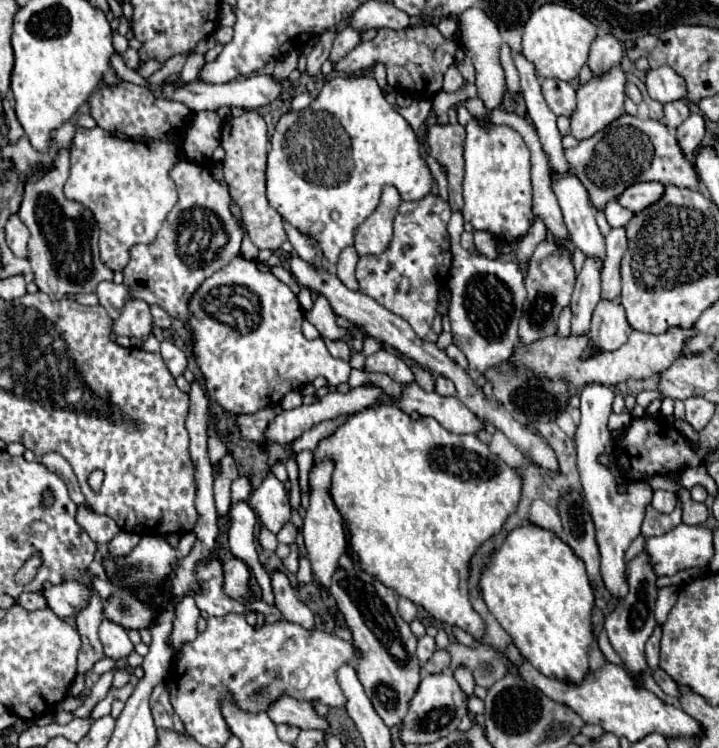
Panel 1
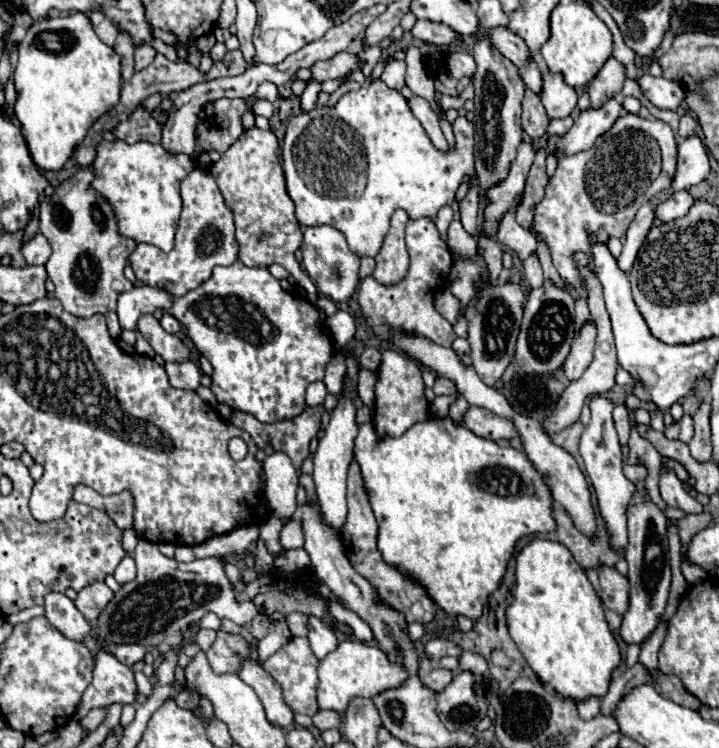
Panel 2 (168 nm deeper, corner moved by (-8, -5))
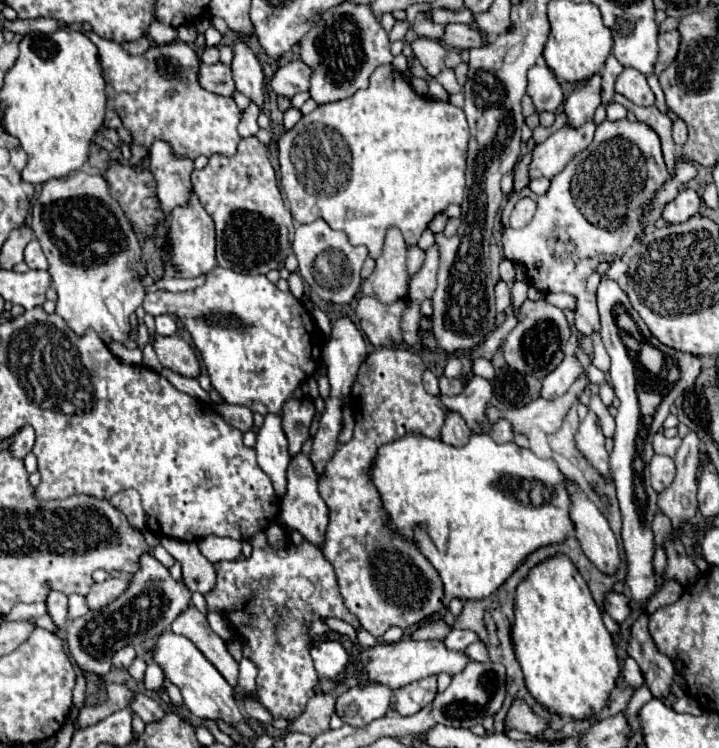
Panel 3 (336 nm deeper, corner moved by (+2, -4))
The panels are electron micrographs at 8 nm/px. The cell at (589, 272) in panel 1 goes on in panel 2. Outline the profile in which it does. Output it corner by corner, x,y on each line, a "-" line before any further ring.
586,323
582,329
580,337
574,339
572,351
564,363
564,377
568,381
576,381
582,377
586,367
592,363
592,353
594,353
594,339
596,339
596,329
592,323

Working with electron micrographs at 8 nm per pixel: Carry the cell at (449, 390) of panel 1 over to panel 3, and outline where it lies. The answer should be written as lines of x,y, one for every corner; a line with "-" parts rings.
448,412
446,422
442,426
442,440
452,446
462,446
468,442
470,434
472,430
466,426
462,416
458,416
458,412

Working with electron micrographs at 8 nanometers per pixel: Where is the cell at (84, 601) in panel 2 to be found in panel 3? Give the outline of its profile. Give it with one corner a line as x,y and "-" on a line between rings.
108,578
108,580
102,582
102,584
92,584
92,588
90,588
88,596
86,596
88,608
96,610
96,608
102,608
102,606
110,604
110,602
116,600
126,588
128,588
128,580
126,580
126,578

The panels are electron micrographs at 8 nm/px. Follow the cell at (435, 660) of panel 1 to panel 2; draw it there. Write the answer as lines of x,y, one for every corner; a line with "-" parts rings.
434,667
434,669
430,669
430,673
426,677
422,677
422,683
436,693
440,693
450,681
452,681
452,673
442,667

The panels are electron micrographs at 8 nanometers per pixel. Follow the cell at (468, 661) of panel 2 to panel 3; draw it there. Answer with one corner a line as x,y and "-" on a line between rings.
482,642
470,644
470,648
466,648
466,656
474,662
486,662
488,660
488,652
486,652
486,646

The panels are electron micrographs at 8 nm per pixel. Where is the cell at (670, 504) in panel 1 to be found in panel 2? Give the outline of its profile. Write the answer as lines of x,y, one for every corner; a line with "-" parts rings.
662,467
662,471
664,473
660,475
660,495
668,503
668,507
678,507
686,513
702,513
702,505
684,491
682,481
676,477
676,473
672,473
672,469
668,467

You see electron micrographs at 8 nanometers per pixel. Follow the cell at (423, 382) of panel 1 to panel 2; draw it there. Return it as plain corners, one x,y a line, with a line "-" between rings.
438,377
438,379
436,379
436,385
434,385
434,393
436,393
436,395
456,395
458,389
456,389
456,385
454,385
450,379

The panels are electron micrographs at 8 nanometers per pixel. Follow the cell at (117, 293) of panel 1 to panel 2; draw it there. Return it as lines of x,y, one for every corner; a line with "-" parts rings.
240,261
228,267
214,267
212,277
206,283
182,297
174,297
166,289
148,285
134,287
132,291
120,293
116,313
120,317
122,329
134,329
140,315
154,313
156,309
170,313
182,325
186,325
196,349
212,363
214,375
210,389
216,395
218,403
252,413
262,423
286,421
300,415
306,407
306,387
314,381
322,381
324,369
332,357
332,341
324,333
318,311
304,297
300,303
296,295
282,291
278,279
272,277
268,269
248,269
246,265
240,265

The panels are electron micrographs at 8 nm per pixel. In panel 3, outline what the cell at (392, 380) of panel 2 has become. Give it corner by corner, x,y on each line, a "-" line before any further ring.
378,348
368,354
352,386
352,408
356,410
354,436
350,442
338,444
322,476
326,478
326,488
320,488
320,496
330,510
322,554
336,570
346,608
374,638
382,638
390,626
410,628
444,606
438,572
414,544
386,528
386,512
368,478
368,466
380,446
406,432
440,438
448,408
424,390
424,370
426,366
414,350

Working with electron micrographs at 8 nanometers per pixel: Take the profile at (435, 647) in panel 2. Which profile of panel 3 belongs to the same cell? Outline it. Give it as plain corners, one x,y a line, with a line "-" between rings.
452,628
452,630
450,630
450,636
446,636
444,644
446,644
446,648
450,648
450,650
464,652
464,650
466,650
472,642
476,642
476,640
478,640
478,636
476,636
474,632

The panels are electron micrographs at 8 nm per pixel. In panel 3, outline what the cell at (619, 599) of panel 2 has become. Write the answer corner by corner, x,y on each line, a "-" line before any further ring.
610,590
606,594
606,600
604,600
604,610
608,612
608,616
614,620
614,622
622,622
628,614
630,614
630,608
628,608
628,598
624,594
618,594
614,590

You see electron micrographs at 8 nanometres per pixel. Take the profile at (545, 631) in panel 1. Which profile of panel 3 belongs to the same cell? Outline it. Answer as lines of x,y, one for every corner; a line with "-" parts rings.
554,554
530,568
528,576
516,588
514,622
512,622
512,644
522,666
526,688
530,694
548,710
566,714
574,720
584,720
590,712
602,712
608,704
610,692
620,674
620,664
610,632
602,622
600,608
590,596
586,582
574,568
568,556

